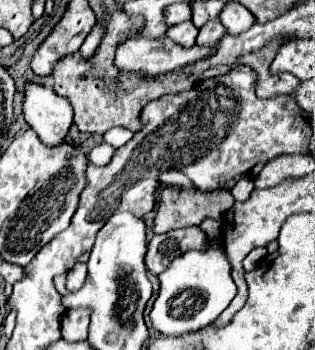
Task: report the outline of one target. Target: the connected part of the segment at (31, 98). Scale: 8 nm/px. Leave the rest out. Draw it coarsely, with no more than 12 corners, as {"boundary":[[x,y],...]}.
{"boundary":[[33,80],[23,116],[49,146],[73,124],[69,100]]}

